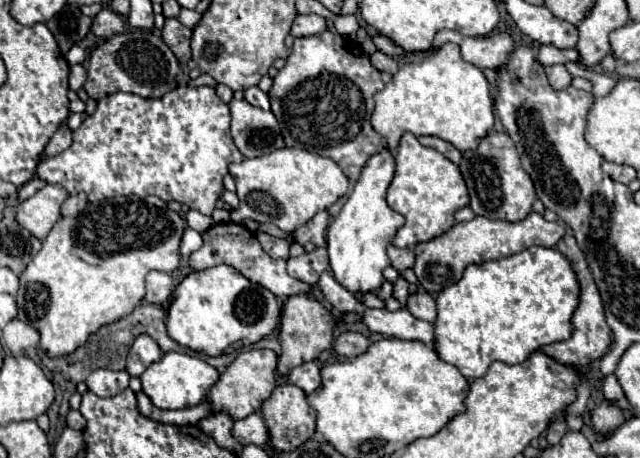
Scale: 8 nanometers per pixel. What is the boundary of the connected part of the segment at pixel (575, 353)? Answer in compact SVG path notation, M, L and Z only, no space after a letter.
M567 231L563 235L563 239L557 243L557 249L569 257L575 265L575 271L577 271L577 277L579 277L579 283L581 283L581 299L579 299L579 307L573 315L573 335L569 341L563 341L563 343L551 343L551 345L545 345L543 351L557 359L559 363L563 365L573 365L581 371L587 369L587 365L595 359L601 359L607 351L609 351L609 345L611 345L611 329L605 321L605 313L603 313L603 303L601 303L601 297L599 297L599 291L597 291L597 285L591 277L591 271L587 269L587 263L585 263L585 257L583 257L583 251L579 249L575 237L571 231Z

